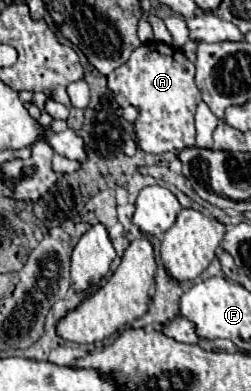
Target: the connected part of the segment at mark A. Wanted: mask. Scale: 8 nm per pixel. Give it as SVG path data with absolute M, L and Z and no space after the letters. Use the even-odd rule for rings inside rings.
M164 42L140 44L126 64L108 76L108 88L118 106L132 104L140 110L134 122L138 146L148 154L176 152L194 146L194 112L198 106L198 86L194 84L194 64L176 46Z

